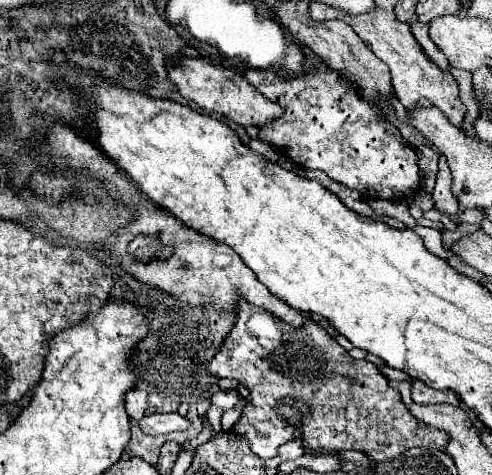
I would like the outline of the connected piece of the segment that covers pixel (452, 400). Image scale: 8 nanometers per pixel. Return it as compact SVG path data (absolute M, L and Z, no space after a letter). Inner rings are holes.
M414 381L412 385L412 399L422 403L422 405L434 405L434 403L450 403L450 405L458 405L460 399L456 397L456 393L452 393L452 389L432 389L428 385L424 385L424 381Z

